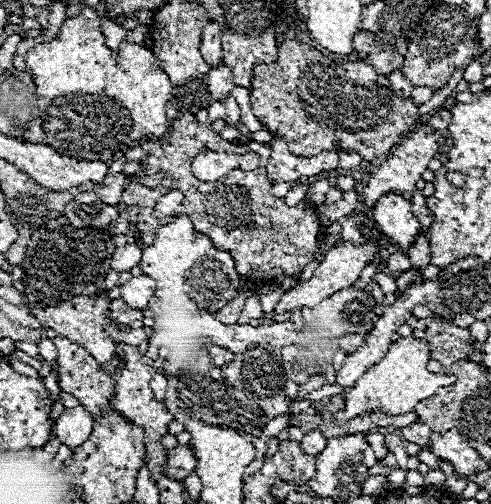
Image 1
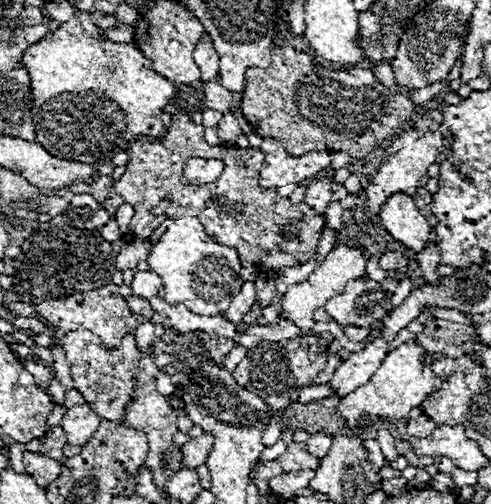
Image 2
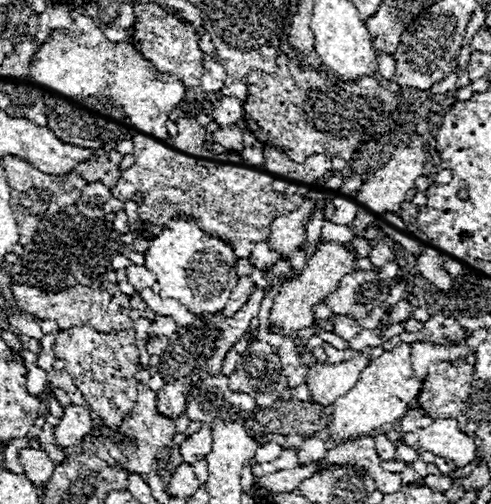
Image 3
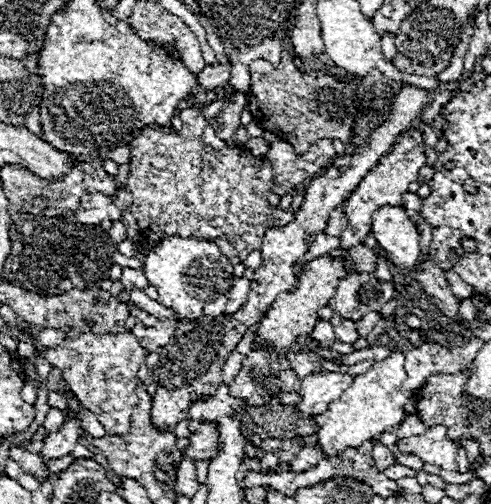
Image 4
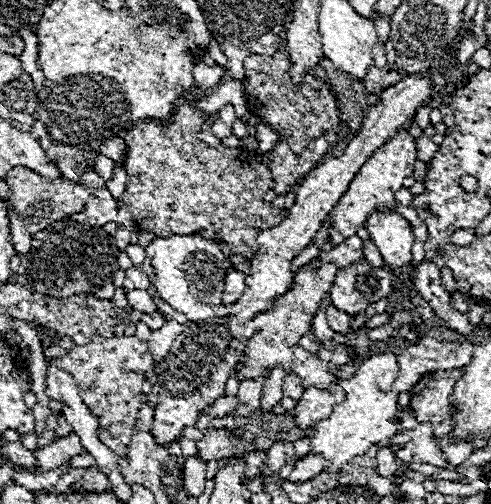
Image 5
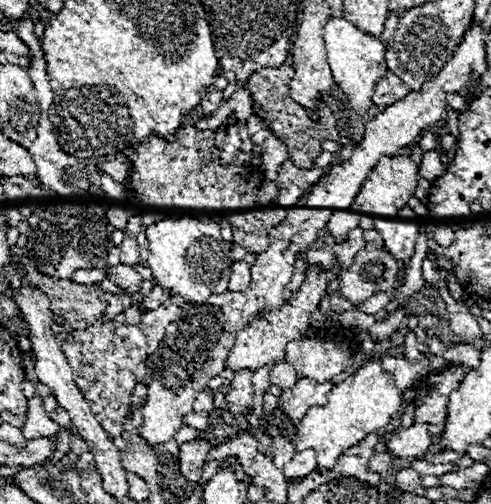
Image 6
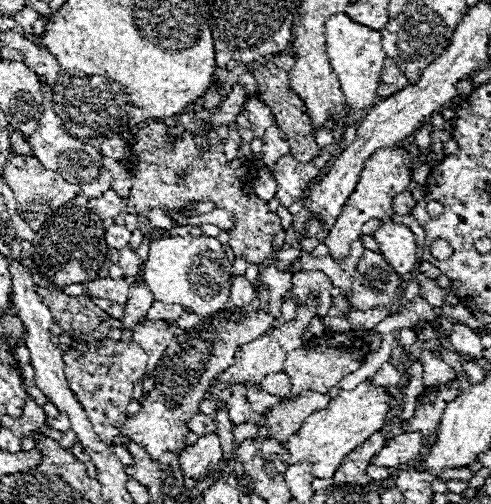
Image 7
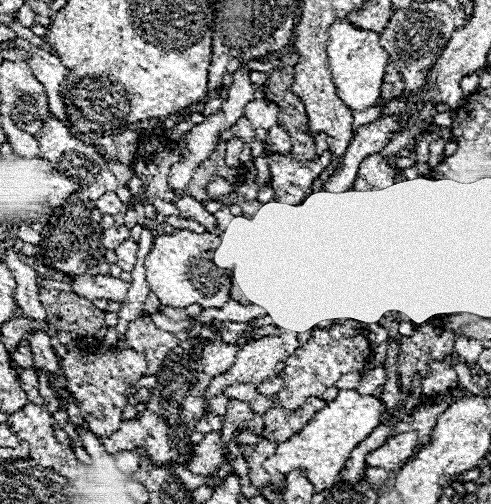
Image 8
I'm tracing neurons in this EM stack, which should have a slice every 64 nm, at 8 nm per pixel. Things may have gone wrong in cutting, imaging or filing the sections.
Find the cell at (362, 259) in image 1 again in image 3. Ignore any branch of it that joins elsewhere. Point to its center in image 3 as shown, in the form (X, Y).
(293, 310)

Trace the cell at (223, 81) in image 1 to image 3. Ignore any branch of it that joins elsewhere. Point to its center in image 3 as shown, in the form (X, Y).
(227, 112)

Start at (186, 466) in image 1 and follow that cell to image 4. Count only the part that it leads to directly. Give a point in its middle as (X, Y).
(203, 444)

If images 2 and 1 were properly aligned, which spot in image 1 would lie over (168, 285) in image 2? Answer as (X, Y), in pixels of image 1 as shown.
(161, 288)

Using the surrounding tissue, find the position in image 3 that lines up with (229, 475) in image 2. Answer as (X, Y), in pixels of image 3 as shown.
(223, 475)

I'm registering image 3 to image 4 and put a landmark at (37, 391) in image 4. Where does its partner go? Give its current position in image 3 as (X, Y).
(39, 385)

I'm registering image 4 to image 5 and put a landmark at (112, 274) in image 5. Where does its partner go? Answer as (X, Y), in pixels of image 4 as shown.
(107, 270)

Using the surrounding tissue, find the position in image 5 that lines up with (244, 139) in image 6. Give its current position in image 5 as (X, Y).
(239, 124)

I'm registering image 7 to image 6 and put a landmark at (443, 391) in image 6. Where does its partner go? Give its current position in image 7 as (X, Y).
(443, 398)

